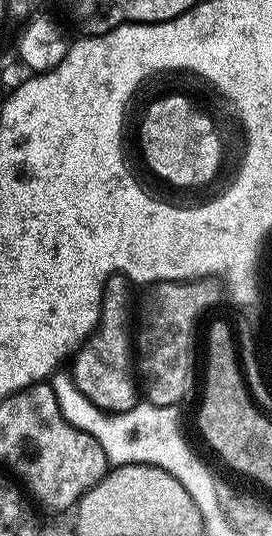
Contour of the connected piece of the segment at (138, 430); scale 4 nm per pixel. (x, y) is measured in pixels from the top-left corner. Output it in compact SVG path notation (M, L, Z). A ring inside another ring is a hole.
M61 370L51 377L50 383L54 390L54 398L58 398L58 410L62 410L62 418L70 422L78 430L90 434L98 446L102 446L102 454L106 454L109 465L149 464L155 468L166 470L166 474L176 472L176 452L172 452L172 440L180 440L185 433L180 428L180 420L176 417L177 409L164 404L138 402L125 412L104 412L73 382L67 371ZM172 436L172 440L168 440Z

